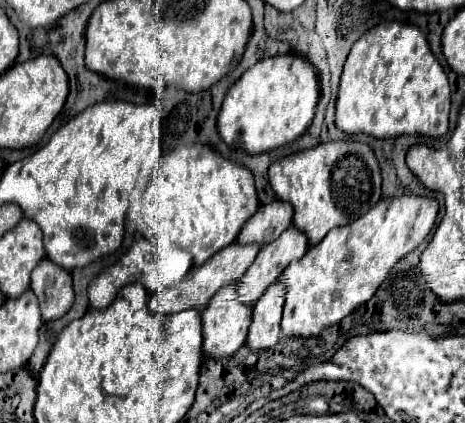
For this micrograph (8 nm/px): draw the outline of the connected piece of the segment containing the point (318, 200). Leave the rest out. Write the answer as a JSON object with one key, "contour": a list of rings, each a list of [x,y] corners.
{"contour":[[[329,141],[293,153],[269,167],[269,185],[277,199],[293,205],[293,225],[303,231],[309,245],[317,245],[333,227],[349,225],[381,199],[381,173],[369,145],[359,141]]]}

